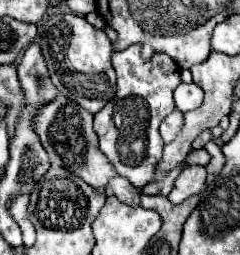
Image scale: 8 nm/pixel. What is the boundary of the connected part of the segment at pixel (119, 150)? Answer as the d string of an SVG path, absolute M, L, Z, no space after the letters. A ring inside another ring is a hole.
M137 45L113 53L111 63L117 71L117 93L95 115L95 133L99 135L99 149L111 161L115 171L127 177L133 187L141 189L153 181L155 165L163 155L159 125L175 109L173 91L181 83L179 67L169 55L155 55L153 59L143 61L141 47Z

